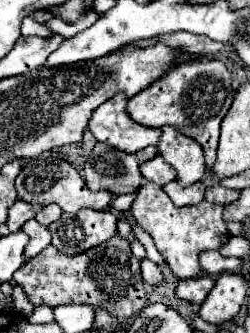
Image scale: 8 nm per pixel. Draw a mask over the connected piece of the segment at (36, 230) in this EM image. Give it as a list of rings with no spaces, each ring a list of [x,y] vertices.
[[[34,218],[28,220],[28,222],[22,226],[22,230],[24,230],[24,232],[28,234],[28,238],[30,238],[30,242],[28,242],[26,250],[24,250],[24,256],[26,256],[26,258],[32,258],[32,256],[40,254],[40,252],[50,244],[50,232],[48,232],[48,228],[44,228],[42,224],[38,224]]]

